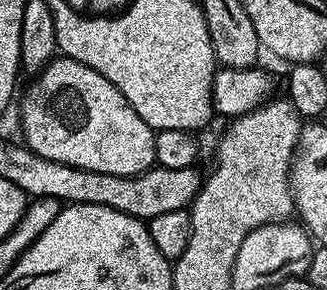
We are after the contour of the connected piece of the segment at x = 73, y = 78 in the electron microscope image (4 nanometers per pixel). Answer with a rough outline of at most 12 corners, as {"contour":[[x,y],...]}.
{"contour":[[56,56],[23,98],[37,156],[126,178],[156,131],[101,72]]}

